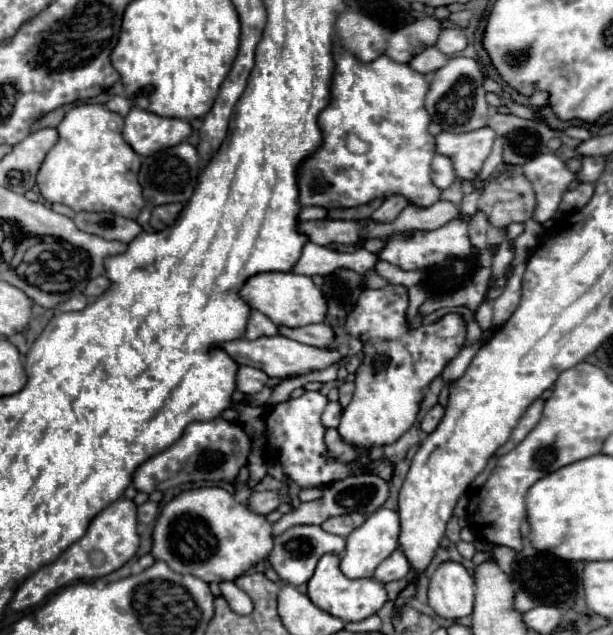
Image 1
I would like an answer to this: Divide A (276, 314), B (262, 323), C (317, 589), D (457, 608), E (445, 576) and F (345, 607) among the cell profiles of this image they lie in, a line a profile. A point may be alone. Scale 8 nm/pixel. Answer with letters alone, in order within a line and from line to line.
A
B
C F
D E

